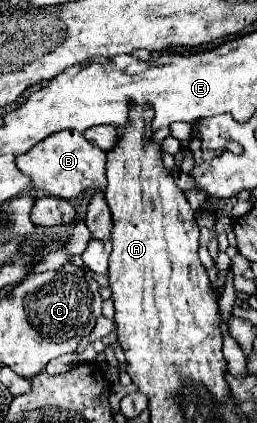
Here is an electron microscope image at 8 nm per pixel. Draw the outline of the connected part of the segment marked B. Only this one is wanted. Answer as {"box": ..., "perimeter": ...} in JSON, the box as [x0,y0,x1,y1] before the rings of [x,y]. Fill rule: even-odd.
{"box":[16,130,106,198],"perimeter":[[[62,130],[54,136],[48,136],[46,140],[30,148],[26,154],[20,154],[16,158],[18,170],[30,176],[34,188],[38,188],[42,194],[58,198],[76,198],[86,190],[104,190],[104,162],[106,154],[98,146],[90,144],[84,134],[78,134],[74,130]]]}

